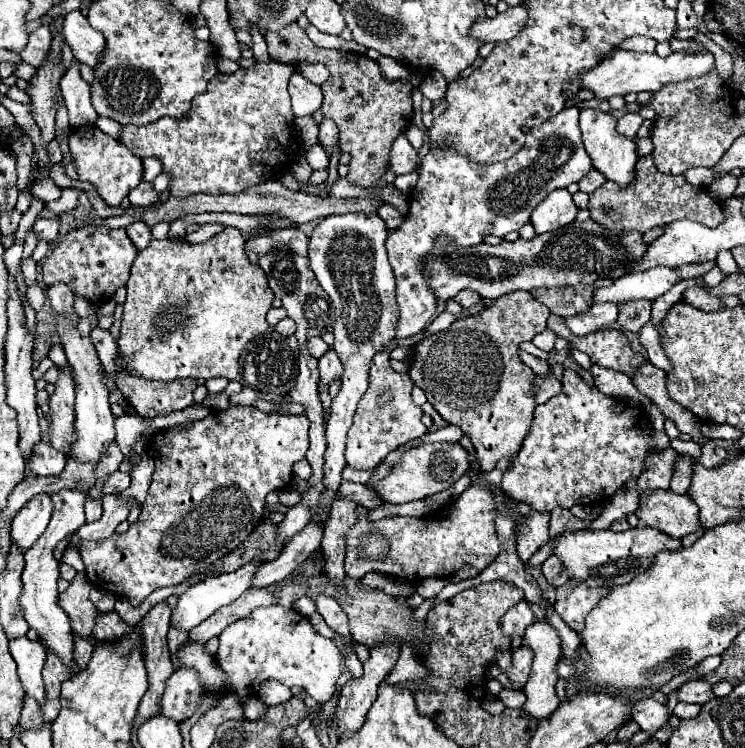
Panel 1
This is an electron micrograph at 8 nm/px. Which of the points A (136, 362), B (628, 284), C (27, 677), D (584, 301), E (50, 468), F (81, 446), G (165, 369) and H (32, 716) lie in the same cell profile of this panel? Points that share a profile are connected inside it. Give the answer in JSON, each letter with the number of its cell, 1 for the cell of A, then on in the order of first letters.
{"A":1,"B":2,"C":3,"D":4,"E":5,"F":6,"G":1,"H":7}

